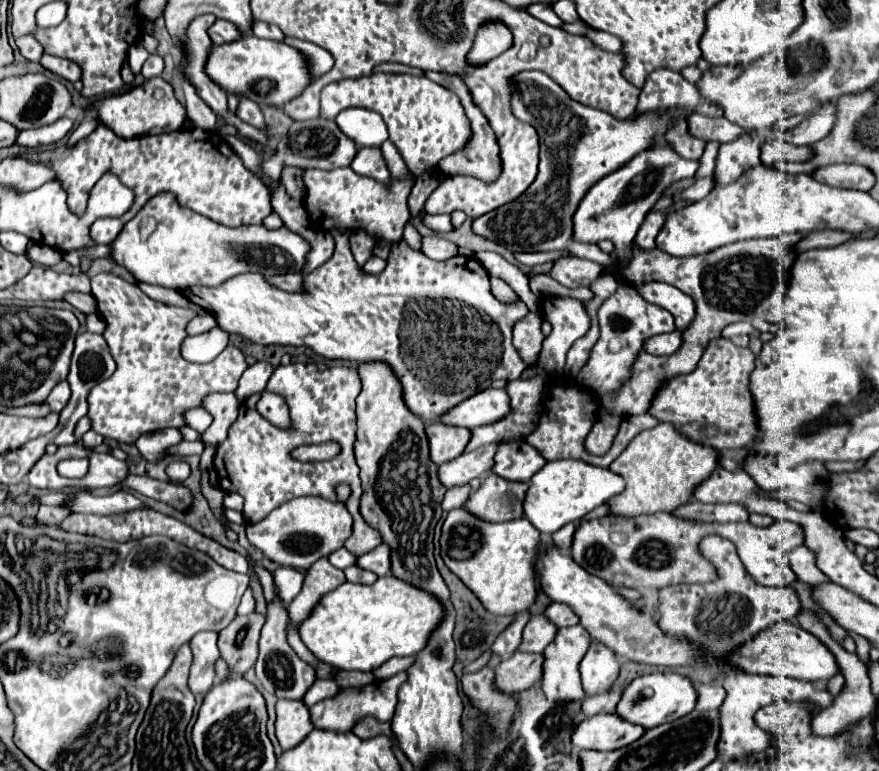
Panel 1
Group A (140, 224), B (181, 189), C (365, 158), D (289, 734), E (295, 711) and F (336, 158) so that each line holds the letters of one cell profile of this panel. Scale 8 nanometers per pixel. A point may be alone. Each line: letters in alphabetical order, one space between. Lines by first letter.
A
B
C
D E
F

